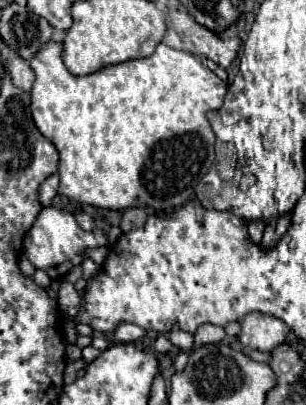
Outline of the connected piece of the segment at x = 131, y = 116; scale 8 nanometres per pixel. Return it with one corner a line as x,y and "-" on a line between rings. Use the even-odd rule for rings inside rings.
49,40
49,44
45,44
45,48
41,48
39,52
33,54
33,58
29,60
29,66
35,72
35,84
31,90
31,104
29,104
33,122
35,122
37,130
59,152
59,178
61,178
59,196
67,196
75,202
97,206
97,208
107,208
107,210
125,210
131,206
151,206
157,210
159,208
165,210
165,208
177,208
177,206
181,206
193,198
197,182
209,172
209,168
215,162
215,154
213,154
215,134
209,126
207,112
219,110
223,104
223,96
225,96
225,84
207,66
203,66
197,56
183,52
183,50
177,52
165,44
159,44
157,50
149,58
137,58
137,60
127,60
121,64
111,64
111,66
105,66
105,68
101,68
93,74
87,74
87,76
73,76
63,64
63,42

